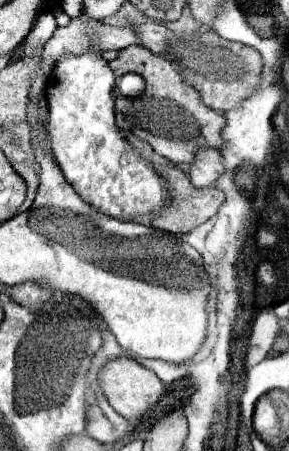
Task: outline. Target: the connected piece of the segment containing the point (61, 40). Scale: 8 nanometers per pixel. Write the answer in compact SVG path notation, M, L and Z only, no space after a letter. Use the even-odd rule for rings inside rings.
M73 18L69 26L57 28L53 38L43 46L43 72L49 76L49 70L53 70L53 62L61 58L63 52L79 54L89 46L89 30L85 30L85 22L79 18Z

